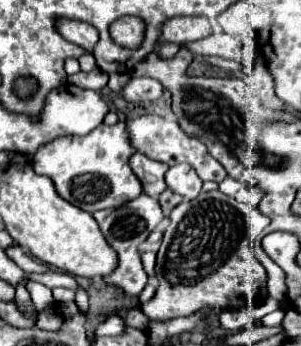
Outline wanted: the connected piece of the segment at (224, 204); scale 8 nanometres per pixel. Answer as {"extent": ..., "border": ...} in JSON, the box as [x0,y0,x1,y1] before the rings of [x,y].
{"extent":[141,190,269,320],"border":[[[213,190],[213,192],[201,192],[195,200],[183,200],[183,202],[171,212],[169,220],[171,220],[171,222],[169,222],[167,230],[163,232],[163,242],[161,242],[161,248],[159,248],[159,252],[157,252],[157,264],[155,264],[155,276],[157,276],[157,280],[159,280],[159,288],[157,288],[157,294],[155,294],[149,302],[145,302],[145,304],[141,306],[141,310],[149,316],[149,320],[171,320],[171,318],[177,318],[177,316],[189,316],[189,314],[193,314],[193,312],[205,308],[205,306],[217,306],[217,308],[221,308],[221,310],[223,310],[223,308],[243,308],[245,302],[251,300],[251,298],[247,296],[247,292],[249,292],[253,286],[255,286],[255,300],[263,300],[263,298],[261,298],[263,292],[265,292],[265,296],[267,296],[267,290],[265,290],[267,274],[265,274],[265,268],[259,264],[259,260],[257,260],[255,254],[253,254],[253,238],[269,224],[269,218],[267,218],[265,214],[261,214],[259,208],[249,206],[249,204],[243,204],[243,202],[231,198],[231,196],[225,196],[225,194],[219,192],[219,190]]]}

